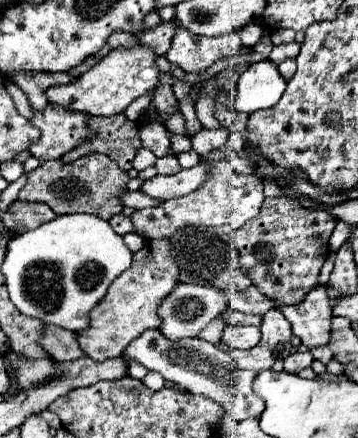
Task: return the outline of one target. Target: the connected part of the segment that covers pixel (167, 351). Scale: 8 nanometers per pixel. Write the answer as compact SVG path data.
M148 329L126 347L124 357L144 365L148 371L158 371L164 379L184 387L188 393L198 393L214 399L238 421L246 417L260 417L262 413L262 399L258 399L252 391L252 379L256 373L234 367L234 359L230 359L228 351L222 351L202 339L172 341L164 337L160 329Z

